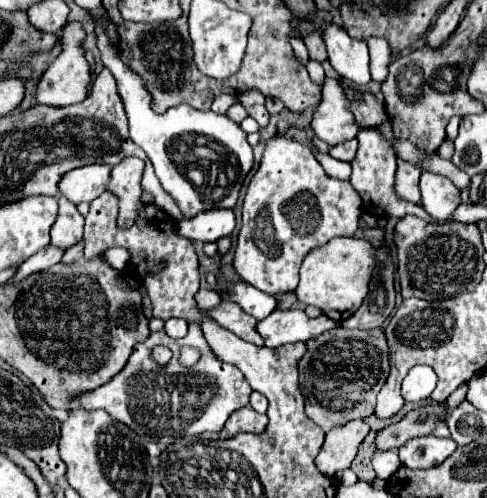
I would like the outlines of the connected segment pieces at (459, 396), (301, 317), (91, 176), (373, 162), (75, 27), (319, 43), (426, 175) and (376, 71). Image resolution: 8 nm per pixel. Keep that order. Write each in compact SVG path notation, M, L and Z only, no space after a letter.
M463 383L456 389L447 399L447 410L455 409L463 400L465 400L466 391L468 390L467 383Z
M276 309L264 321L258 321L256 331L264 337L266 347L276 349L286 343L314 339L316 335L322 335L324 331L330 331L336 325L338 323L334 323L326 315L320 315L318 319L310 319L300 309L288 309L288 311Z
M86 165L74 171L68 171L60 183L60 195L72 203L90 203L100 197L110 181L110 167L106 165Z
M360 127L358 135L358 153L352 159L352 175L350 175L350 185L354 187L354 191L360 195L362 199L362 209L374 217L404 217L404 215L416 215L420 219L424 219L426 223L436 223L420 205L412 205L406 203L402 199L398 199L394 195L394 171L396 171L396 151L392 147L392 143L374 127L364 129Z
M70 23L62 33L62 53L56 57L56 61L48 67L48 71L42 75L38 89L36 89L36 103L48 105L48 107L68 107L74 103L82 103L88 95L88 85L92 81L90 69L86 67L86 59L82 59L82 43L84 43L84 29L80 23Z
M320 28L312 31L312 33L308 33L308 35L304 37L304 43L306 43L308 53L310 53L312 59L316 59L318 63L324 63L324 61L328 59L328 57L326 57L326 45L324 45L324 41L322 41Z
M422 171L420 175L420 193L422 193L422 207L438 221L448 223L454 209L462 203L460 191L446 179L444 175Z
M369 37L366 40L370 55L370 73L372 80L383 83L388 75L391 49L384 38Z

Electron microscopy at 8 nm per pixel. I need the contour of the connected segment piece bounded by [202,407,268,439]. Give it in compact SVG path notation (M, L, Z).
M242 407L242 409L234 411L228 417L228 421L226 421L222 431L218 431L218 433L204 433L202 437L204 439L228 439L228 437L234 437L236 433L244 433L244 431L248 431L248 433L262 433L266 423L268 423L266 415L256 413L252 407Z

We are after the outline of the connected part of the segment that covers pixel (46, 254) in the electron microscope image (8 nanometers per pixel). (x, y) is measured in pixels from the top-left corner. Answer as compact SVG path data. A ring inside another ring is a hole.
M54 245L42 247L38 253L34 253L32 257L28 257L28 259L20 265L20 269L18 269L16 277L12 279L12 283L18 283L18 281L26 279L26 275L32 275L34 271L42 271L42 269L46 269L46 267L52 267L52 265L60 263L62 255L64 255L64 249L60 249L60 247L54 247Z

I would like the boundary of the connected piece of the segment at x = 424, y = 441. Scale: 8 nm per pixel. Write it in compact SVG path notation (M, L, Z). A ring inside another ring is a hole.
M426 435L426 437L416 437L406 441L398 449L398 455L402 465L410 469L430 469L440 465L454 451L456 451L456 443L452 439L438 439Z

